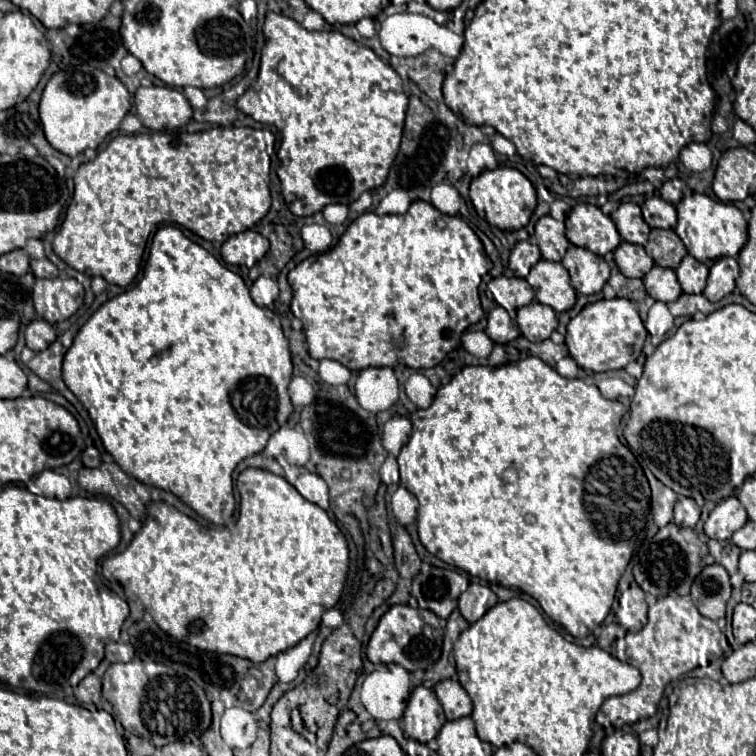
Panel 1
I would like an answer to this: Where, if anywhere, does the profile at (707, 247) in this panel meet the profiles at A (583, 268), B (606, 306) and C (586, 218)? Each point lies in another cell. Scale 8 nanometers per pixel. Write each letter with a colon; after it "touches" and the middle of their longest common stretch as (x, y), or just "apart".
A: apart
B: apart
C: apart

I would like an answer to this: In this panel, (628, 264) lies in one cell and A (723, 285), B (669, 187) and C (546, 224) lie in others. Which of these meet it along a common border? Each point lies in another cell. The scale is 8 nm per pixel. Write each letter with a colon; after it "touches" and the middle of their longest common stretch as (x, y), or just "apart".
A: apart
B: apart
C: apart

